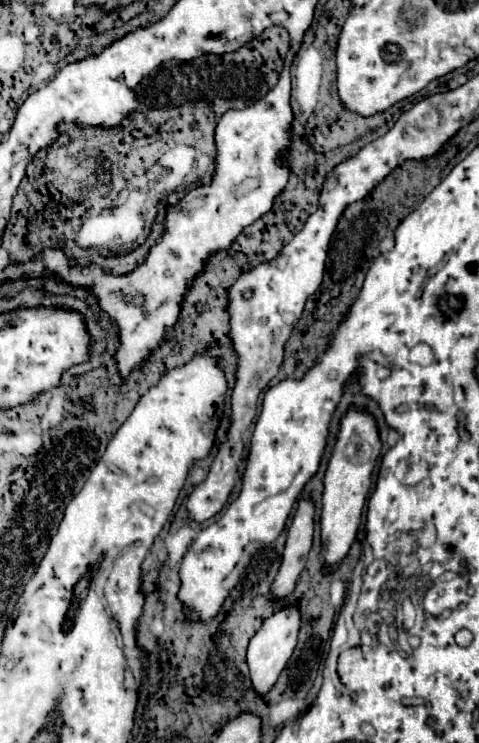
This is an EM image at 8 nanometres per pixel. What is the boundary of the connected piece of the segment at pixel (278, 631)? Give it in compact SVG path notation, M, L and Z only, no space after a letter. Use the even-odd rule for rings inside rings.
M286 607L272 617L268 617L260 631L250 639L248 645L248 667L250 667L250 677L252 677L252 687L258 697L266 697L268 691L274 687L276 679L280 677L282 669L286 667L298 639L298 629L300 629L300 613L296 607Z

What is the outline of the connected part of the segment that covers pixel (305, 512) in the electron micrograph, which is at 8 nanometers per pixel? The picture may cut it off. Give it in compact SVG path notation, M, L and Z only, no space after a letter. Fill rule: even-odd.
M300 499L292 525L288 529L280 571L270 587L270 601L280 601L294 593L296 581L306 565L306 557L312 547L312 535L314 535L314 503L310 499Z

